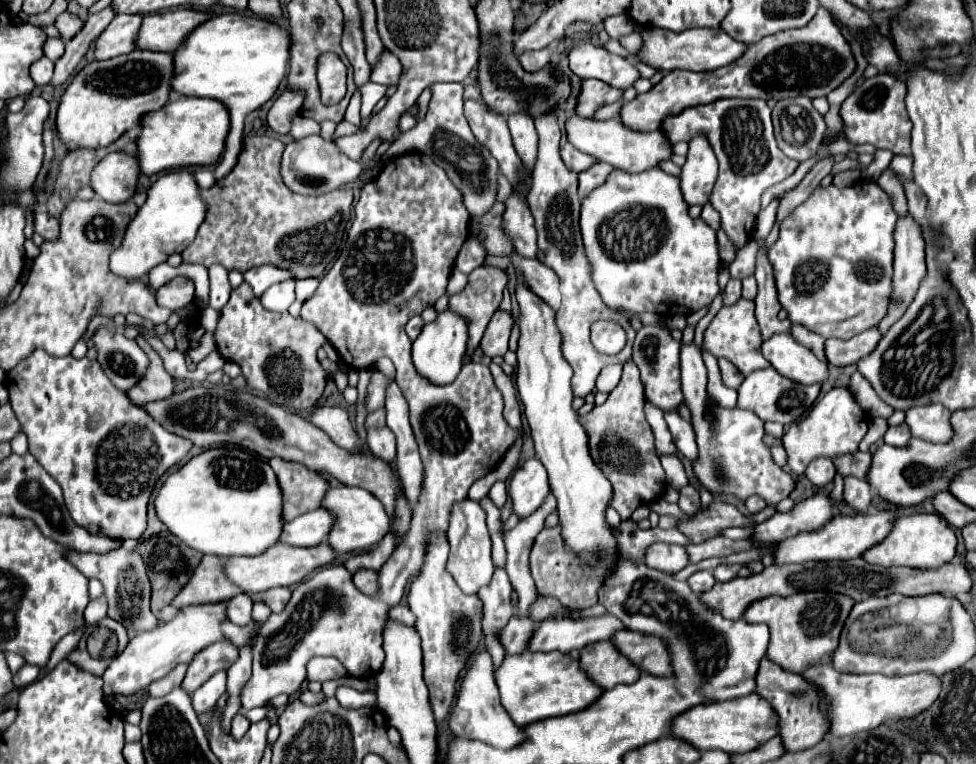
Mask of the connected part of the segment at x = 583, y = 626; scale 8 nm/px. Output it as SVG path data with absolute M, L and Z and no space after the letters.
M611 614L583 620L547 620L541 622L539 630L533 634L529 650L541 652L581 650L591 642L611 640L611 634L615 634L615 630L625 630L625 626L623 622L619 622L619 618Z

